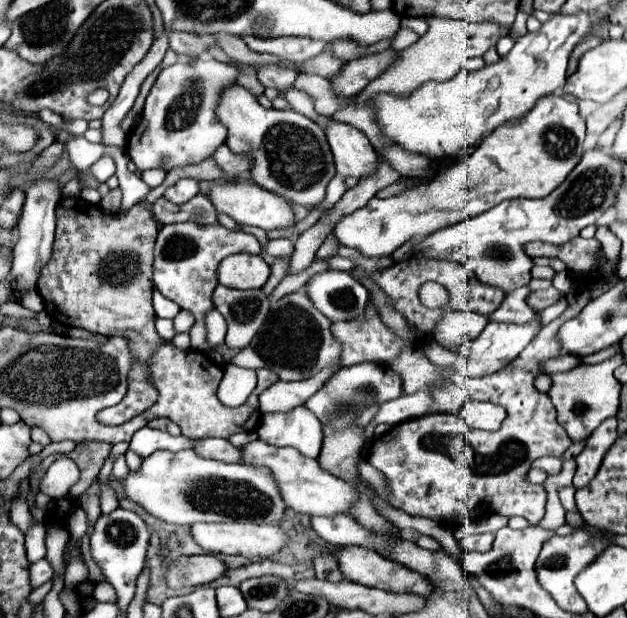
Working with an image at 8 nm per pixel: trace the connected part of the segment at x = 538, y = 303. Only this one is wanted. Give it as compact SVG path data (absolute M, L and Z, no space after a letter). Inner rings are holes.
M554 287L544 289L544 291L532 291L532 293L528 295L528 305L530 305L534 311L544 311L544 309L550 307L552 303L556 303L560 297L562 297L562 293L558 293Z

